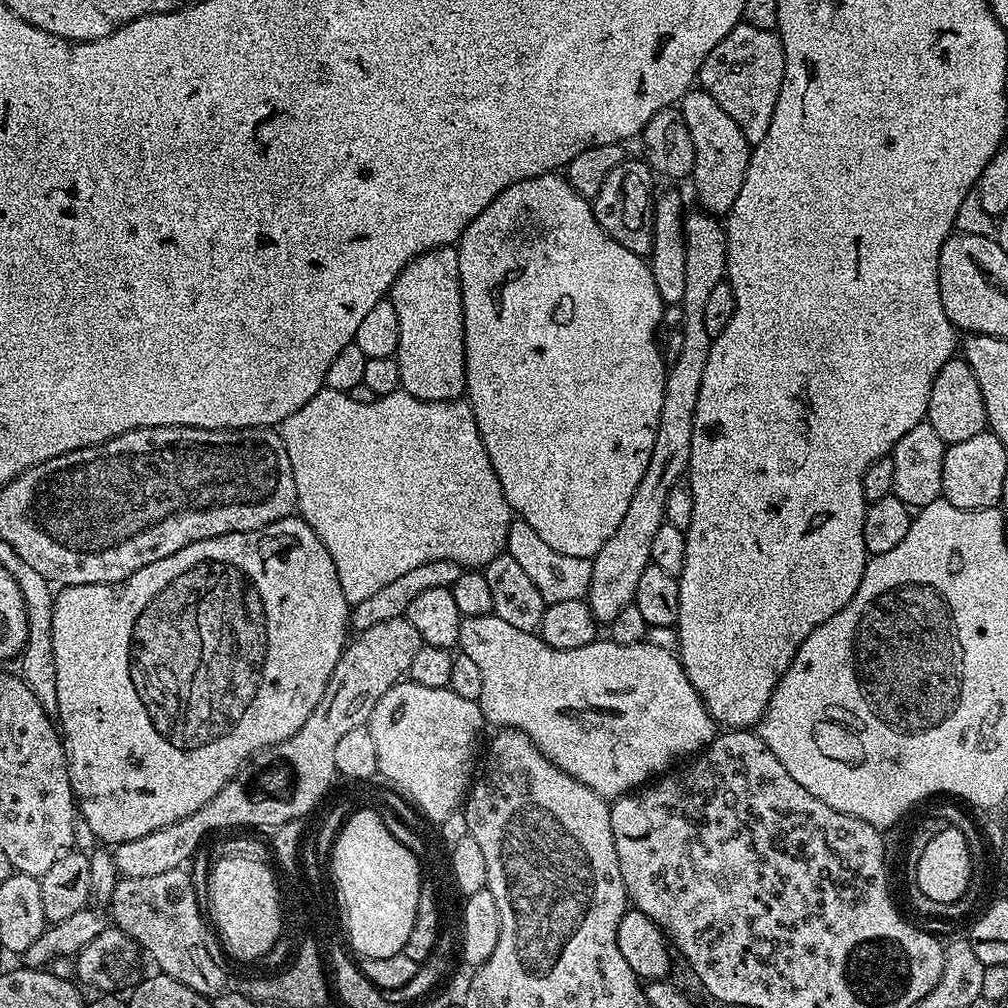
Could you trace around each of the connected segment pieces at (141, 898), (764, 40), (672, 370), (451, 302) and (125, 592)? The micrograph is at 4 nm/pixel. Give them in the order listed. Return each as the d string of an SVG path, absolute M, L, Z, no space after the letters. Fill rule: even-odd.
M184 868L165 874L121 877L109 897L113 925L123 930L156 962L163 975L182 982L190 990L214 998L225 991L226 974L221 964L208 954L206 924L191 876Z
M741 22L730 30L730 34L726 34L726 38L722 38L722 42L718 42L718 46L714 46L714 50L710 50L710 54L706 54L698 84L710 94L710 98L714 98L714 102L718 102L718 106L722 106L722 110L726 110L726 114L730 114L730 118L734 118L734 122L738 122L738 130L742 130L749 145L755 146L766 138L766 130L770 130L770 118L774 118L774 106L782 90L783 77L784 47L779 35L773 30L758 30L758 26Z
M703 210L689 211L684 217L684 233L686 234L686 294L684 295L682 322L682 354L678 354L678 362L667 365L664 378L664 393L662 394L662 414L658 414L658 430L654 438L654 450L650 450L650 462L646 462L646 470L642 474L642 482L638 482L638 490L634 490L634 498L630 498L630 510L626 510L618 530L610 534L606 546L598 550L598 554L591 557L592 577L586 603L594 614L597 625L607 626L614 622L618 610L627 604L633 603L638 590L638 578L642 570L652 563L650 558L650 542L658 526L666 523L664 511L666 498L670 498L670 490L679 480L685 479L688 463L690 462L690 438L694 434L694 414L698 406L698 390L702 390L702 374L706 374L706 358L710 358L714 337L706 334L706 325L702 323L702 314L706 311L706 301L714 286L718 286L725 279L728 270L728 234L725 225L715 216L708 215Z
M445 246L415 256L392 284L390 299L398 314L400 333L395 357L398 370L402 373L401 389L414 394L414 398L422 398L430 402L461 399L466 392L464 387L466 366L464 365L464 307L456 248Z
M296 514L282 518L270 526L262 526L253 532L235 532L218 538L206 538L202 542L194 542L178 550L178 554L170 554L170 558L162 558L162 562L150 562L150 566L142 566L142 570L130 574L130 578L117 584L83 584L82 586L69 584L61 587L52 601L52 659L50 664L51 667L56 667L56 708L60 711L58 728L62 733L64 753L68 759L68 777L72 783L72 795L78 801L78 812L83 823L88 824L90 830L94 830L97 841L108 846L115 846L122 842L130 842L134 838L142 838L159 828L170 826L194 814L202 806L206 806L206 802L210 802L222 790L222 786L226 786L226 782L234 778L234 774L243 764L247 764L262 749L269 748L270 745L283 740L289 740L302 726L302 722L310 718L312 711L320 704L322 694L330 682L330 674L334 674L334 666L338 666L338 658L344 652L346 641L349 639L348 632L350 633L350 605L346 602L346 594L342 594L342 582L338 582L338 570L334 570L334 558L330 558L318 534L314 534L314 530L310 530L310 526Z

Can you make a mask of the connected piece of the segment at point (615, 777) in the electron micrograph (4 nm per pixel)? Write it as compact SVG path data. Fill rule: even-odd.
M494 614L485 616L465 616L460 622L459 651L466 658L470 658L478 665L478 671L482 673L482 694L478 701L485 721L489 725L497 724L497 729L514 728L516 731L526 734L538 746L538 750L550 762L554 762L566 774L570 774L578 782L590 786L599 796L615 798L625 795L641 786L647 785L653 778L667 773L683 756L692 758L701 750L708 747L718 735L717 721L712 719L708 707L704 705L704 699L698 694L698 690L690 682L686 670L680 664L679 655L676 652L667 652L659 646L650 643L635 644L634 646L622 646L615 644L611 638L597 638L586 646L578 646L578 650L558 650L541 640L536 632L518 630L510 626L510 622L502 622Z

